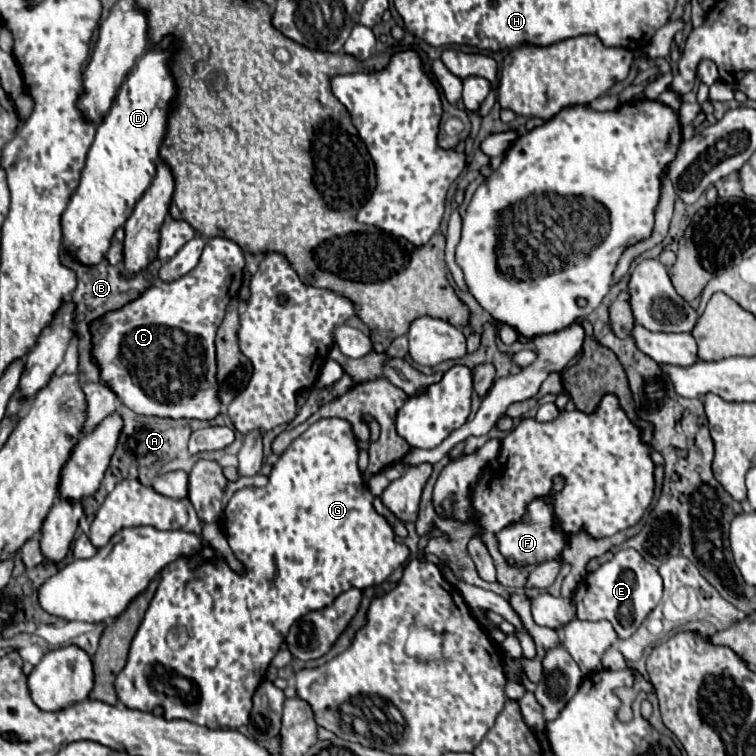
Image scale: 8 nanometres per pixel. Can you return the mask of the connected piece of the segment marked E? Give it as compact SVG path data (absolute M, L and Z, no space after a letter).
M621 549L613 555L611 561L603 563L599 569L587 573L583 581L577 585L573 603L577 607L577 619L583 621L599 621L607 619L615 633L625 639L631 637L647 613L661 601L663 595L663 579L657 567L649 565L635 549Z

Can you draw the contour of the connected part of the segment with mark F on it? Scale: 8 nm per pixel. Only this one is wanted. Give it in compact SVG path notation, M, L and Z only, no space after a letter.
M549 495L545 497L535 497L533 501L529 501L529 505L525 507L525 515L507 525L505 529L501 529L499 533L495 533L495 539L497 539L497 547L499 547L499 553L507 559L507 561L513 561L517 567L527 567L527 565L543 565L547 561L561 561L561 553L563 549L567 547L567 535L555 527L557 523L557 517L553 513L553 503L547 499Z

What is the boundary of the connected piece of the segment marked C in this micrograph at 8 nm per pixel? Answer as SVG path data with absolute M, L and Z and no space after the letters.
M211 237L205 243L201 261L197 263L195 269L191 269L185 277L179 277L175 281L157 281L153 287L149 287L145 293L141 293L141 297L137 297L135 301L129 301L127 305L123 305L121 309L115 311L107 311L101 319L91 321L89 323L89 331L91 331L91 357L93 363L99 367L101 371L101 381L105 381L105 385L109 385L109 389L113 389L113 393L117 393L117 397L135 413L139 415L155 415L155 417L171 417L171 419L213 419L219 411L219 397L217 397L217 383L215 383L215 331L221 325L221 319L225 315L225 307L231 301L231 297L235 297L241 289L241 281L243 281L243 267L245 267L245 259L243 259L243 251L237 243L225 239L225 237Z

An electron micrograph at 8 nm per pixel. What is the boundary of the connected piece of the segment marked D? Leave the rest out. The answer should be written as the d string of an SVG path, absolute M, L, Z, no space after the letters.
M165 37L159 45L147 49L135 69L121 83L111 111L97 127L81 181L61 217L63 245L71 249L69 255L81 265L93 267L101 263L113 233L125 225L155 177L159 145L165 137L167 111L175 99L175 81L169 71L169 43L171 37Z

